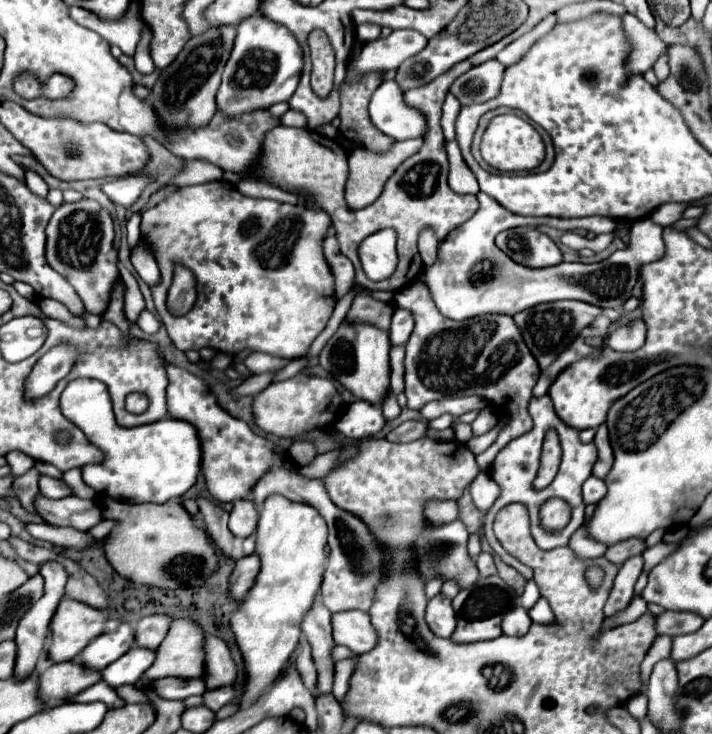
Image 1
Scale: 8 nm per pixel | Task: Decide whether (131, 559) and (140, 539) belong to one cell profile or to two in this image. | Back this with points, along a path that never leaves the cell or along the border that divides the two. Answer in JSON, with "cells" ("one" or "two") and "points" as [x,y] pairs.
{"cells":"one","points":[[139,549]]}

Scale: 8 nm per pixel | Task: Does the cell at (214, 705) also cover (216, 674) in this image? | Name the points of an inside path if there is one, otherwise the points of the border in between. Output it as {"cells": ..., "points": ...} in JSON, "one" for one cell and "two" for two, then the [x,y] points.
{"cells":"two","points":[[207,689],[209,691],[214,691],[215,689],[221,687],[233,686]]}

